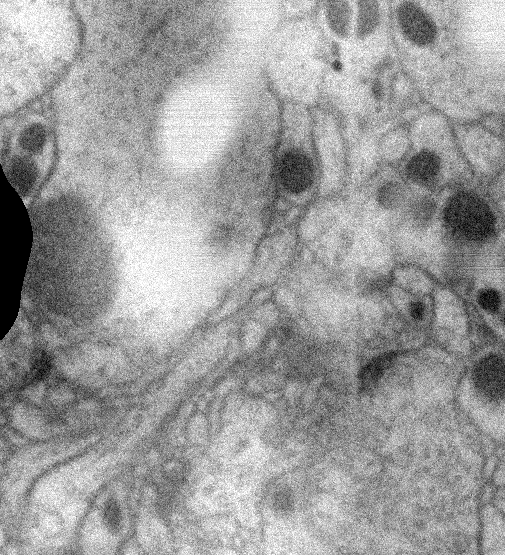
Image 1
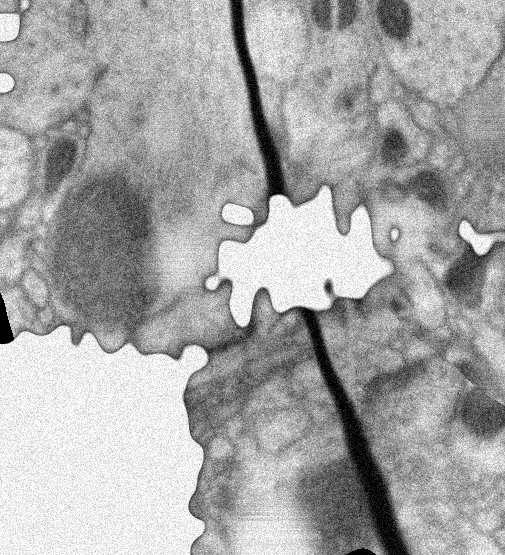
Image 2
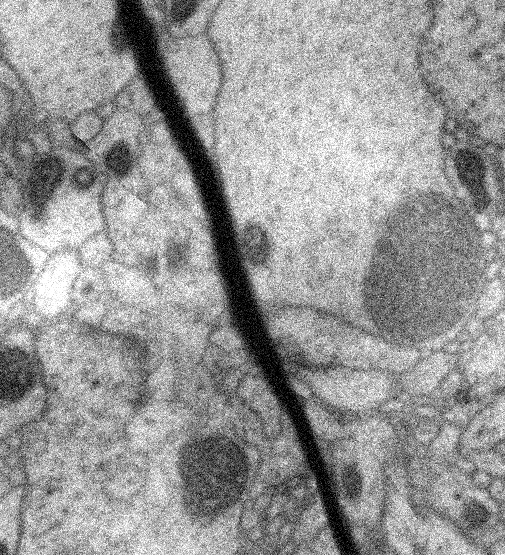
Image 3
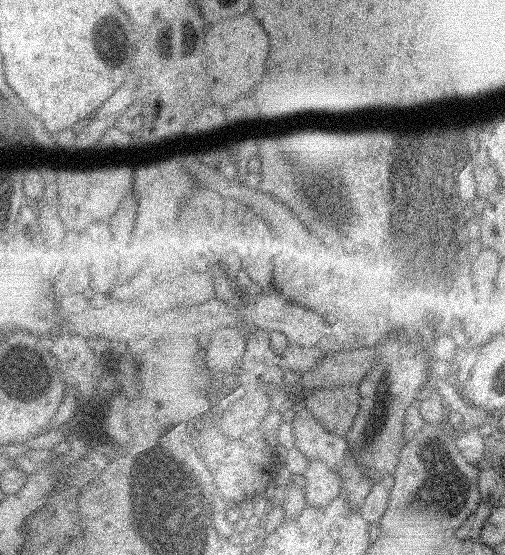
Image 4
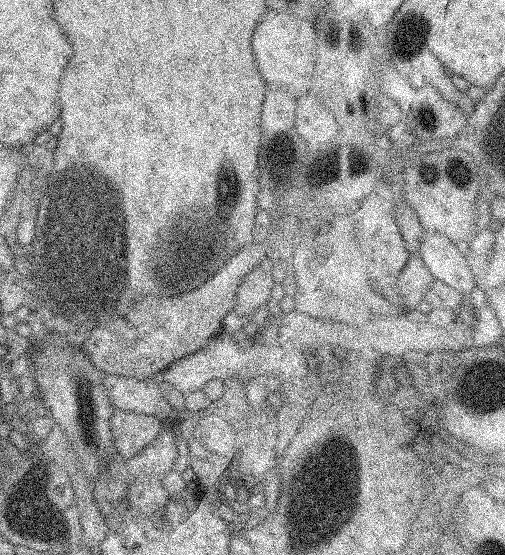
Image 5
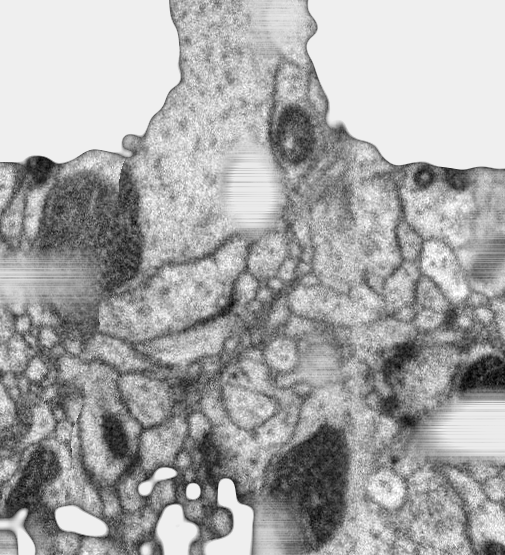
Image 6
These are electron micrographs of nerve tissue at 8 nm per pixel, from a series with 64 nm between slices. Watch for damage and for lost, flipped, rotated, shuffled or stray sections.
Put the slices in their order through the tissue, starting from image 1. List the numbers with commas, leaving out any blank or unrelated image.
1, 3, 2, 6, 4, 5

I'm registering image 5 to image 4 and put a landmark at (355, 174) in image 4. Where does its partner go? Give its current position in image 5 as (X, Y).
(160, 233)

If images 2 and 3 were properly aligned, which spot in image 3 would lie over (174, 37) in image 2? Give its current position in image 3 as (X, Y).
(331, 75)

